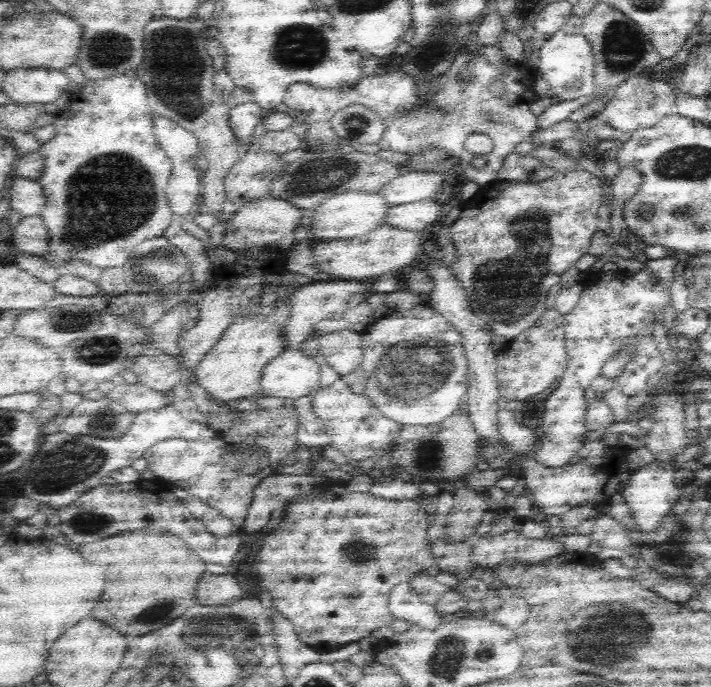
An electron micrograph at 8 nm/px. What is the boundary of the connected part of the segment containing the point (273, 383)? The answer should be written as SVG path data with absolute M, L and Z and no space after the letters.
M286 349L266 364L262 371L260 386L260 395L276 398L298 400L303 396L314 396L322 388L320 386L320 365L312 355L305 354L302 350Z

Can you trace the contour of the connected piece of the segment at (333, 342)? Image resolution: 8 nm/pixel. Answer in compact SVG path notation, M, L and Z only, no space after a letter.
M349 328L318 335L319 351L327 363L334 368L340 378L361 366L363 361L362 337L360 332Z

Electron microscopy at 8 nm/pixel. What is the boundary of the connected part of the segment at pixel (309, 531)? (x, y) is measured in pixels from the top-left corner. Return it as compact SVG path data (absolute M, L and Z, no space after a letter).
M330 475L326 480L326 484L312 492L300 494L298 498L294 498L294 502L290 502L286 506L288 514L284 516L280 528L272 534L268 534L266 538L266 550L260 552L262 558L256 558L256 568L260 572L260 578L264 580L266 590L272 596L272 608L282 613L282 616L292 624L299 640L307 646L314 646L314 650L322 648L320 652L334 652L340 649L340 646L356 643L364 637L370 637L374 630L380 629L382 626L390 625L393 622L392 613L389 611L389 598L393 588L400 583L408 583L408 580L418 574L422 570L426 570L434 563L433 554L429 549L429 542L427 538L426 528L426 513L422 509L418 510L418 504L414 500L382 500L376 498L373 494L366 494L366 492L346 492L344 483L337 481L338 475Z

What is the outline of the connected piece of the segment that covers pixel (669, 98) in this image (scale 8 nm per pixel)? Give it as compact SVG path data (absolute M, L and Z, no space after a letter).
M642 74L628 77L628 80L618 85L613 97L605 104L599 118L621 135L632 134L641 128L650 128L675 113L672 87L659 76Z

